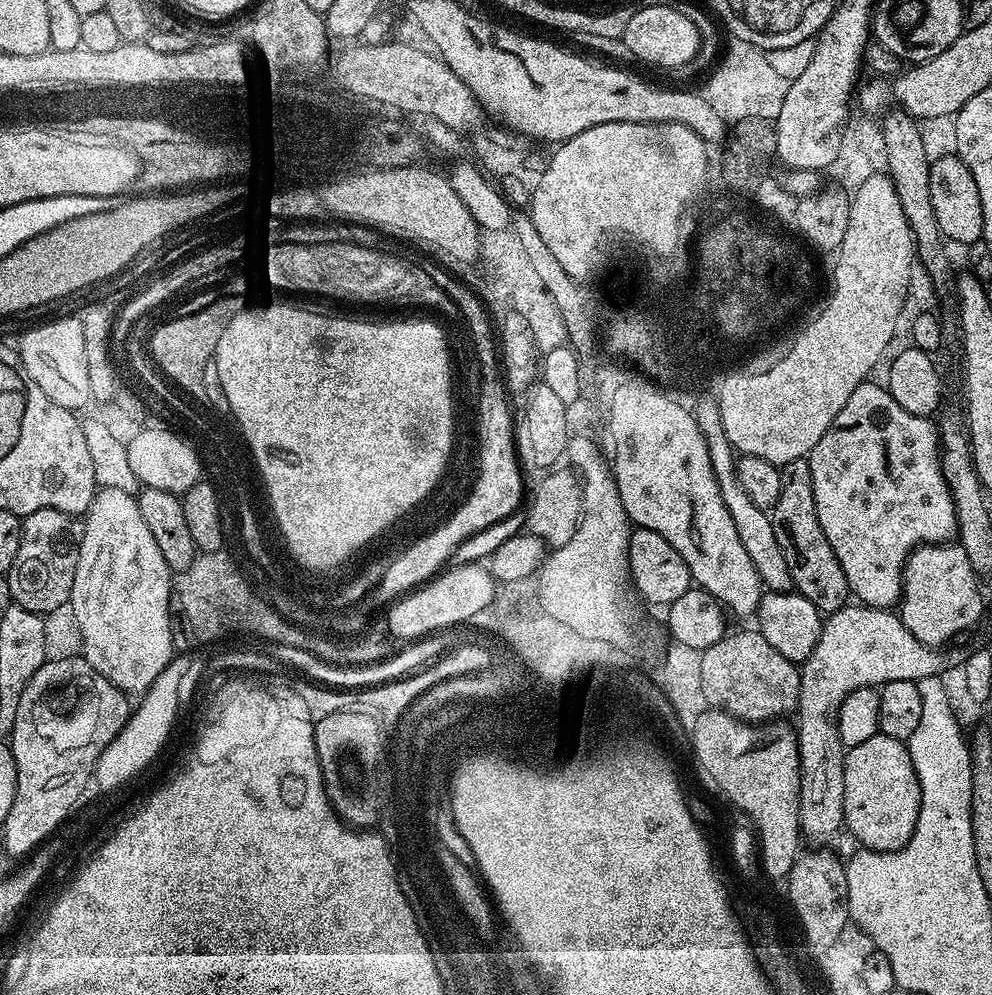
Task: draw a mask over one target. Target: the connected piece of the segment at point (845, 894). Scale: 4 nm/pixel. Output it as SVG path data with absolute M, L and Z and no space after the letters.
M812 850L806 856L799 855L794 866L791 868L791 874L786 878L786 896L788 902L791 902L804 930L804 936L807 942L817 950L823 952L832 948L833 944L841 941L843 932L848 927L851 916L849 914L849 888L846 886L846 866L842 860L838 860L832 854L822 854L820 850Z

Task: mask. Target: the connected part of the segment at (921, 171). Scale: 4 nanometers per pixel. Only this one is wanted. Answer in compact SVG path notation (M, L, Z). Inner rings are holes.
M903 110L895 111L882 120L881 127L883 141L886 142L886 175L892 180L898 202L902 202L902 214L906 214L906 222L915 240L916 258L928 272L933 285L941 290L947 286L952 272L948 269L948 252L944 249L946 244L940 235L938 218L934 218L934 206L930 206L930 161L922 146L922 134L916 117L909 116Z

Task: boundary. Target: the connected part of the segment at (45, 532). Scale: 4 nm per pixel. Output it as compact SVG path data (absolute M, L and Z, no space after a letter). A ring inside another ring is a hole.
M43 508L23 517L18 558L14 558L14 566L6 573L13 605L39 614L63 609L72 598L74 570L83 537L83 519L73 518L62 510Z

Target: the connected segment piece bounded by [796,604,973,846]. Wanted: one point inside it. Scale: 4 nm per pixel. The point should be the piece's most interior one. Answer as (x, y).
(860, 647)

